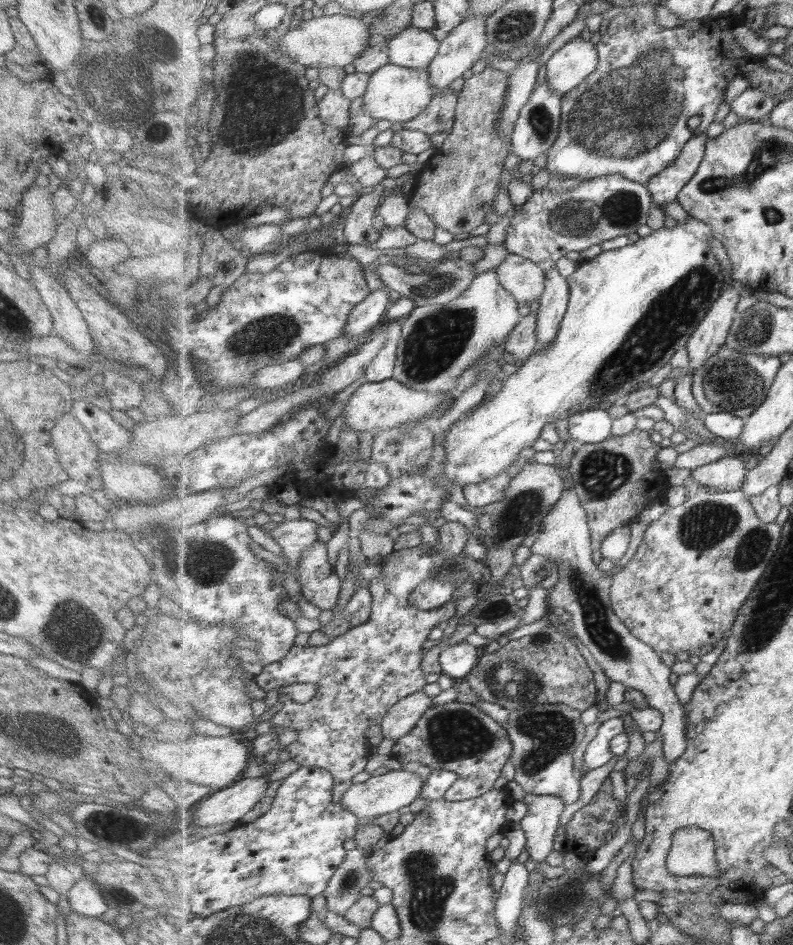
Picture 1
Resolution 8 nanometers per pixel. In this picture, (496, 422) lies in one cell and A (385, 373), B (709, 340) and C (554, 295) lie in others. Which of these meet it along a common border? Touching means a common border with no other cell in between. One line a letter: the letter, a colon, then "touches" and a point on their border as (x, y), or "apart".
A: apart
B: touches (706, 314)
C: touches (563, 316)

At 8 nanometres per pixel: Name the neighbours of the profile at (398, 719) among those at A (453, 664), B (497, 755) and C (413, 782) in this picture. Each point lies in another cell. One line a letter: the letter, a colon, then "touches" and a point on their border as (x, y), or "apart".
A: apart
B: touches (416, 724)
C: apart

